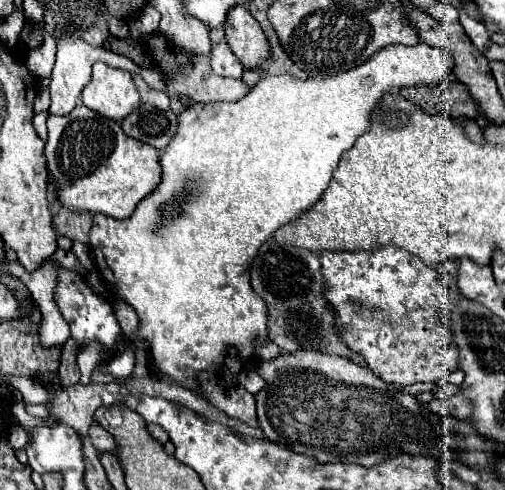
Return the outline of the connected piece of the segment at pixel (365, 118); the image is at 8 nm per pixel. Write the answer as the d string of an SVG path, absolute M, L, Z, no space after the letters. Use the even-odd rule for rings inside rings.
M417 43L413 47L405 47L405 45L393 45L393 47L385 47L381 49L377 55L373 55L369 61L365 61L363 65L341 73L337 77L329 77L329 79L297 79L293 75L279 75L279 77L263 77L249 95L245 95L239 101L227 103L227 101L213 101L213 103L197 103L197 107L183 111L181 115L177 115L177 133L171 137L169 147L165 147L161 151L159 163L161 163L161 181L159 185L147 195L147 199L141 199L141 203L137 203L135 211L131 217L127 219L113 219L113 217L105 217L101 213L93 215L93 227L91 227L91 239L89 239L89 249L93 253L97 271L101 273L101 277L107 281L107 285L119 295L121 301L125 301L127 305L131 305L139 317L139 327L137 327L137 339L145 345L145 349L149 351L155 367L165 373L169 379L173 379L177 385L185 387L185 389L197 389L199 387L199 379L197 375L207 371L213 375L219 375L219 369L223 365L223 359L227 357L227 351L233 347L237 349L237 355L247 363L251 359L257 359L257 339L267 341L267 303L265 299L261 299L251 283L249 283L249 267L251 261L257 257L259 247L283 225L297 221L305 211L309 211L325 193L325 189L329 187L331 179L333 179L333 171L337 169L339 157L343 151L347 151L349 147L353 147L355 139L359 135L363 135L369 127L369 113L373 111L373 107L377 105L377 99L381 99L381 95L385 91L389 91L391 87L411 87L411 85L423 85L423 83L437 83L443 81L443 77L453 69L453 59L439 47L431 47L427 43Z

